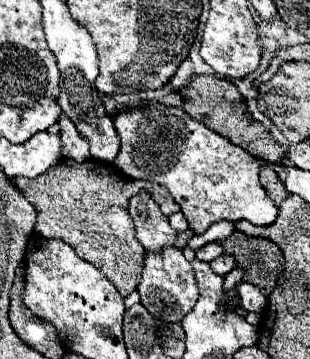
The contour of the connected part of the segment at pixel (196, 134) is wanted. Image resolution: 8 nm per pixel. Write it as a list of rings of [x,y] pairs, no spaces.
[[[146,103],[146,107],[120,111],[114,117],[114,127],[120,135],[120,153],[114,159],[116,169],[130,179],[144,179],[168,187],[170,195],[180,205],[188,221],[188,229],[192,229],[196,235],[204,233],[212,223],[218,221],[236,223],[244,219],[260,227],[274,223],[278,215],[278,207],[266,195],[258,177],[262,161],[248,155],[242,147],[226,141],[222,135],[216,135],[212,129],[204,127],[202,123],[194,121],[184,109],[168,107],[162,103]]]

